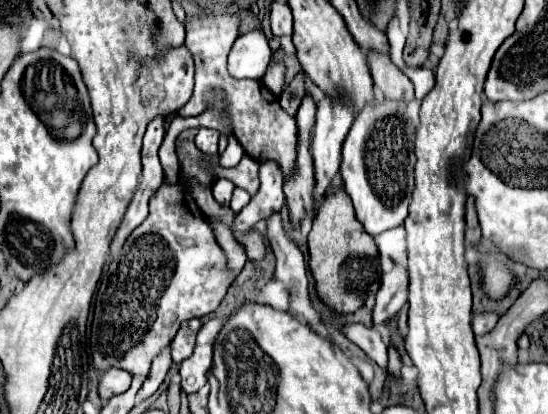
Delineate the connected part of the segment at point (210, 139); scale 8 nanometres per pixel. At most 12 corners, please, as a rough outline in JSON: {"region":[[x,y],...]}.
{"region":[[200,128],[196,146],[218,154],[218,130]]}

